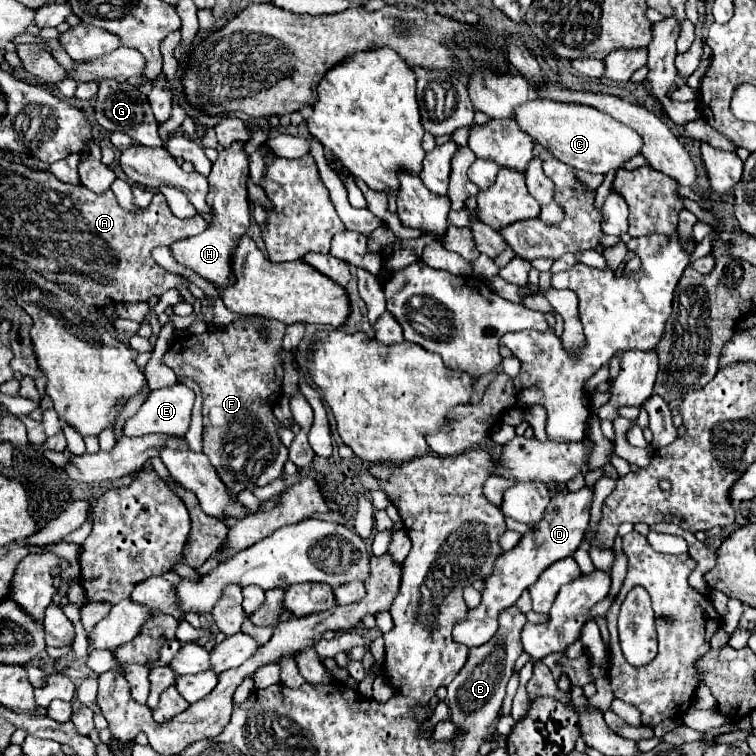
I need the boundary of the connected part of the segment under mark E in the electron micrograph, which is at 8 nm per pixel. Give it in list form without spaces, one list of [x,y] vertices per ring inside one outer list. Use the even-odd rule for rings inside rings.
[[[176,382],[172,386],[166,386],[166,388],[160,388],[160,390],[152,390],[148,400],[138,410],[138,414],[132,416],[124,424],[122,434],[124,436],[144,436],[144,434],[154,432],[154,434],[168,434],[168,436],[184,438],[186,432],[188,432],[188,426],[190,426],[192,406],[194,406],[194,392],[180,382]]]

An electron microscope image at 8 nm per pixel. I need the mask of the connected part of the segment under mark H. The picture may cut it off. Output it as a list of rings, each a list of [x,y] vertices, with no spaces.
[[[232,144],[224,148],[218,156],[218,160],[212,164],[212,172],[208,176],[208,196],[206,204],[210,204],[212,220],[208,228],[192,238],[186,238],[182,242],[174,242],[170,246],[172,256],[182,266],[196,272],[200,278],[208,280],[216,290],[222,290],[230,284],[234,284],[234,272],[232,272],[232,256],[238,246],[238,240],[242,234],[246,234],[250,226],[250,206],[248,206],[248,194],[246,194],[246,180],[248,180],[248,156],[244,152],[244,144]]]

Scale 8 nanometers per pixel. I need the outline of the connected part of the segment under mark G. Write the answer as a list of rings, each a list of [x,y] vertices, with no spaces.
[[[104,80],[98,86],[100,90],[98,90],[98,100],[94,102],[94,116],[102,128],[110,132],[124,132],[142,146],[162,146],[164,148],[164,142],[158,136],[158,122],[154,120],[154,114],[148,104],[148,96],[142,94],[140,88],[128,82],[116,82],[116,80]]]

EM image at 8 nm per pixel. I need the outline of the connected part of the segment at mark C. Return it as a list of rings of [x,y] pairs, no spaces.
[[[534,98],[514,108],[514,120],[522,132],[528,132],[556,160],[590,174],[608,174],[612,168],[622,168],[622,162],[636,156],[642,146],[642,138],[632,128],[626,128],[612,116],[582,104]]]

